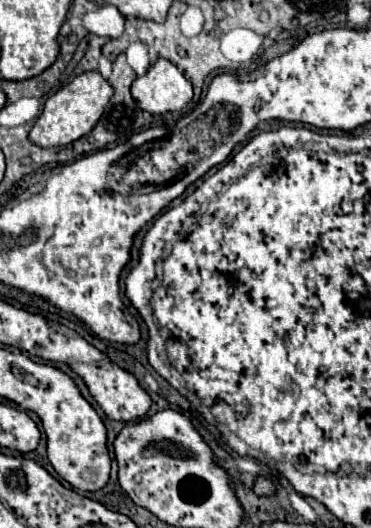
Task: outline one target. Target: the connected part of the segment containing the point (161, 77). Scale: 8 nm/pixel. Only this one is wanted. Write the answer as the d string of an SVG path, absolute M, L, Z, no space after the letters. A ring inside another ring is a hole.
M160 58L144 76L138 76L132 82L132 98L136 104L150 114L166 114L174 110L182 110L192 100L192 84L184 78L184 74L168 60Z

